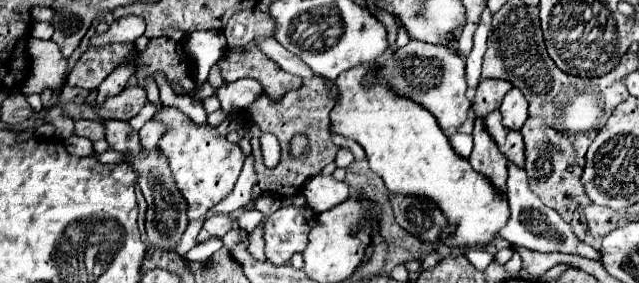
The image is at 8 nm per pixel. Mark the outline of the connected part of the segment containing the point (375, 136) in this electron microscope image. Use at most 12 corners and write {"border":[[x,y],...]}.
{"border":[[339,75],[330,130],[391,193],[433,199],[445,245],[489,245],[507,195],[427,109]]}

